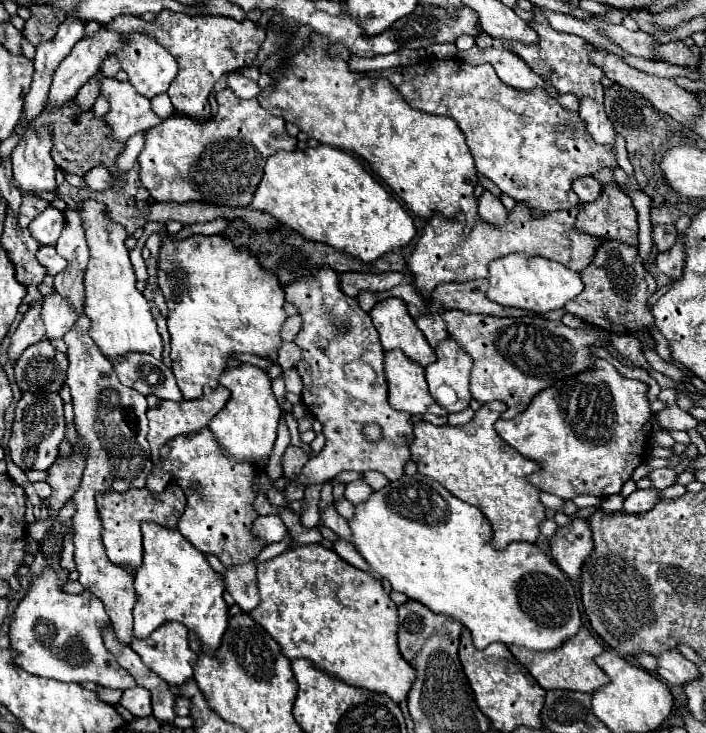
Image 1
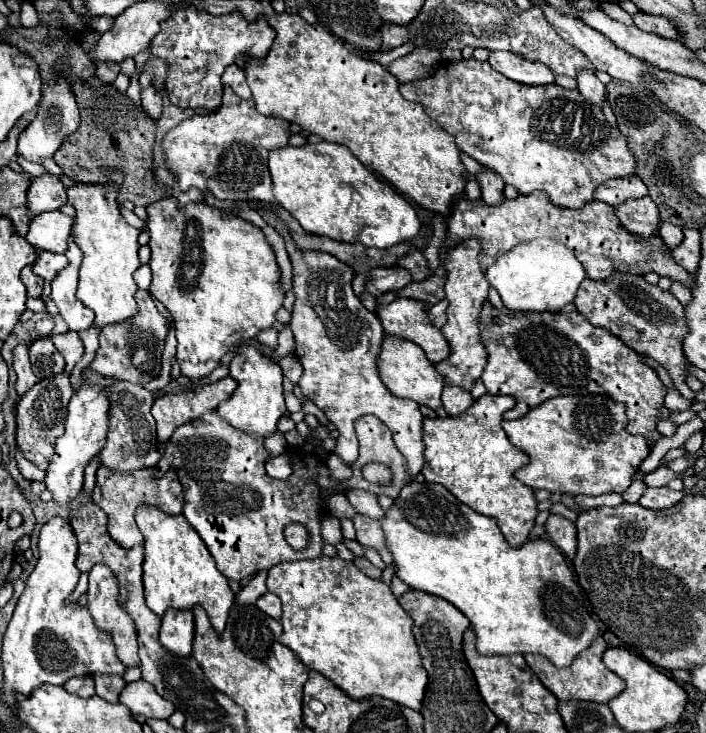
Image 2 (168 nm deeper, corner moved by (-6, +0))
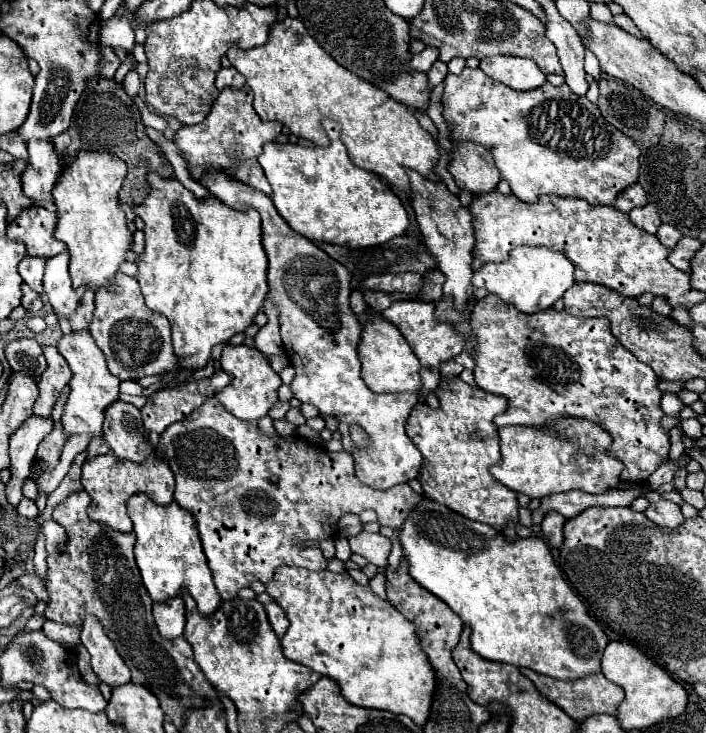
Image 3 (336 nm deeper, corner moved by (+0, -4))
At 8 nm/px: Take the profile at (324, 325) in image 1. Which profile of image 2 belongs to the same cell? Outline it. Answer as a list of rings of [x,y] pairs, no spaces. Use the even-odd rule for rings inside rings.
[[[259,207],[257,213],[285,239],[285,249],[289,253],[293,265],[293,319],[291,331],[295,335],[295,355],[303,365],[303,375],[299,379],[299,387],[307,399],[311,399],[331,423],[339,429],[337,449],[335,453],[351,465],[357,457],[357,441],[353,423],[361,415],[375,415],[385,421],[385,425],[393,433],[393,441],[401,455],[407,461],[409,473],[415,477],[423,463],[423,415],[419,405],[411,399],[399,399],[385,389],[377,373],[377,353],[381,349],[383,327],[375,313],[367,311],[359,297],[351,289],[351,281],[355,277],[353,269],[341,263],[337,257],[321,251],[303,251],[299,249],[287,229],[287,223],[267,213],[265,207]]]

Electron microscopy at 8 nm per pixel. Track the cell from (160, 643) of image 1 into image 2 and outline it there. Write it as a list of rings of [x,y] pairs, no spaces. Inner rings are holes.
[[[167,609],[161,623],[161,643],[175,655],[189,657],[193,643],[193,613],[187,609]]]

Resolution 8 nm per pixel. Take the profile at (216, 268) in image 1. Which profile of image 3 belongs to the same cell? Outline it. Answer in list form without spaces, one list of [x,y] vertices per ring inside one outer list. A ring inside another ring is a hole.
[[[149,175],[149,185],[151,185],[151,193],[149,197],[133,207],[135,215],[139,215],[143,221],[145,221],[145,227],[143,227],[143,233],[145,233],[145,251],[139,255],[137,259],[137,267],[139,267],[139,273],[137,273],[137,281],[141,285],[141,293],[145,297],[145,303],[155,311],[155,313],[161,313],[169,319],[171,323],[171,337],[173,337],[173,349],[175,349],[175,355],[179,359],[179,365],[183,369],[189,369],[189,371],[197,371],[197,369],[203,369],[209,359],[211,359],[211,349],[219,343],[227,343],[235,333],[243,333],[251,323],[253,323],[253,317],[261,311],[263,307],[263,301],[269,293],[269,285],[267,285],[267,267],[269,267],[269,259],[265,255],[265,249],[263,249],[263,243],[261,243],[261,219],[257,215],[257,211],[233,211],[231,207],[225,207],[217,197],[207,197],[205,201],[197,201],[195,195],[191,191],[187,191],[177,179],[161,179],[159,175]]]

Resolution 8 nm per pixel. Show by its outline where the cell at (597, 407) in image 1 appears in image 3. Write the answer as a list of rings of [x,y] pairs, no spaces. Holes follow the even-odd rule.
[[[561,417],[549,427],[517,427],[509,425],[499,429],[501,437],[501,463],[491,469],[491,475],[515,493],[529,497],[547,497],[561,491],[581,489],[585,493],[605,493],[619,485],[623,463],[609,455],[611,435],[601,425]]]

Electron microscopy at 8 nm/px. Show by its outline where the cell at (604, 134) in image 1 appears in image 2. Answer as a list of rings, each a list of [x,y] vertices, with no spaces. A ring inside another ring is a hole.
[[[587,69],[577,71],[577,89],[591,105],[601,105],[605,95],[605,85],[595,77],[593,71]]]

